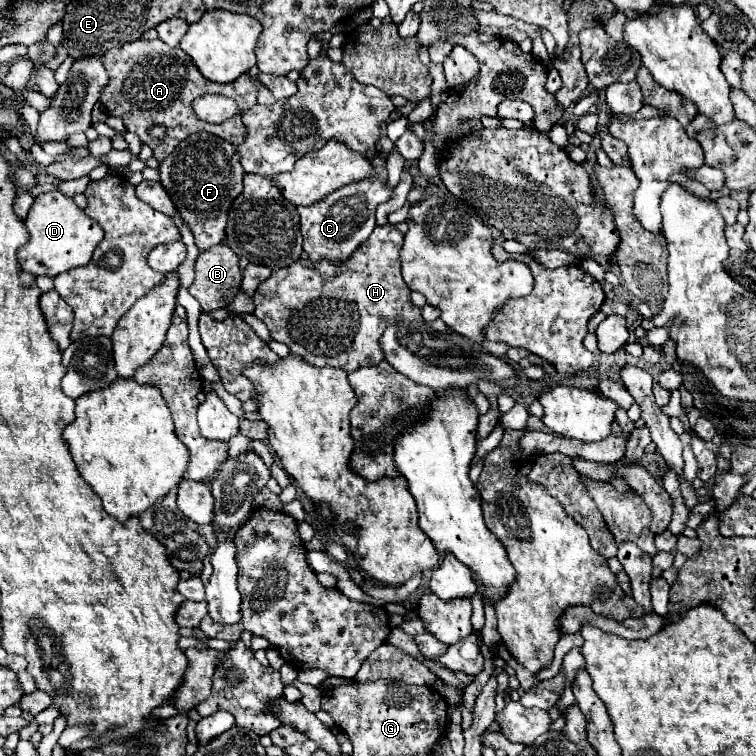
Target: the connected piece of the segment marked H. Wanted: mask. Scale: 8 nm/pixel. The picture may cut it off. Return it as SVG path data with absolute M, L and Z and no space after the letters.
M386 224L386 226L376 226L374 232L368 236L368 240L350 256L350 260L346 260L344 264L328 264L328 262L320 262L316 264L316 268L308 262L308 260L298 260L290 266L284 266L284 268L278 268L270 274L270 278L266 278L254 292L254 304L256 304L256 310L254 314L268 326L270 330L270 336L276 340L276 342L284 342L292 354L300 356L302 360L306 360L308 364L312 366L334 366L334 368L340 368L340 370L346 370L346 372L354 372L362 366L376 366L378 362L384 360L384 352L382 352L382 346L380 346L380 336L384 334L384 330L392 324L396 324L401 320L416 320L416 306L414 306L410 300L411 290L406 288L404 280L402 280L402 272L400 272L400 250L402 250L402 238L404 234L392 226L392 224Z

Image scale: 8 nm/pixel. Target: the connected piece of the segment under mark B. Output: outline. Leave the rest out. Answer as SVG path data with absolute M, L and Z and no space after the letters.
M226 244L200 252L194 272L196 278L188 292L200 302L202 312L226 308L240 290L242 272L238 268L238 256Z

